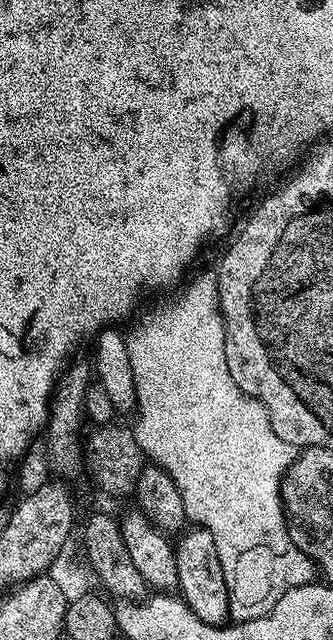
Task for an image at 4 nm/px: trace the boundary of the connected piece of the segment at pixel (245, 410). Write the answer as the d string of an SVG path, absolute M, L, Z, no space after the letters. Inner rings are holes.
M212 270L205 271L181 296L178 297L177 303L170 305L166 311L153 311L150 315L145 315L141 319L141 323L134 325L130 331L125 335L125 344L127 345L127 353L131 357L131 373L135 377L135 397L137 398L137 406L135 408L135 416L137 420L131 423L131 430L135 441L139 445L139 449L146 455L156 466L161 467L169 474L171 481L175 481L175 489L179 489L179 497L183 497L183 509L185 510L186 520L190 524L198 527L206 527L211 533L211 537L215 537L215 549L219 553L219 565L223 565L223 577L227 583L227 593L229 594L229 619L242 623L243 621L251 621L255 617L263 617L263 613L267 613L271 609L271 605L275 605L275 601L279 597L283 597L283 593L287 593L287 589L295 589L304 583L314 582L315 579L315 565L307 557L307 553L303 553L291 541L289 536L289 525L285 522L285 507L281 504L281 481L284 479L287 469L293 464L295 458L295 449L287 441L283 441L283 437L279 437L279 433L275 433L275 429L271 429L271 421L267 409L263 406L258 399L252 399L247 393L243 393L243 389L239 389L239 385L235 385L235 381L231 377L231 373L227 369L227 357L225 356L225 321L221 317L221 306L217 304L217 276Z

